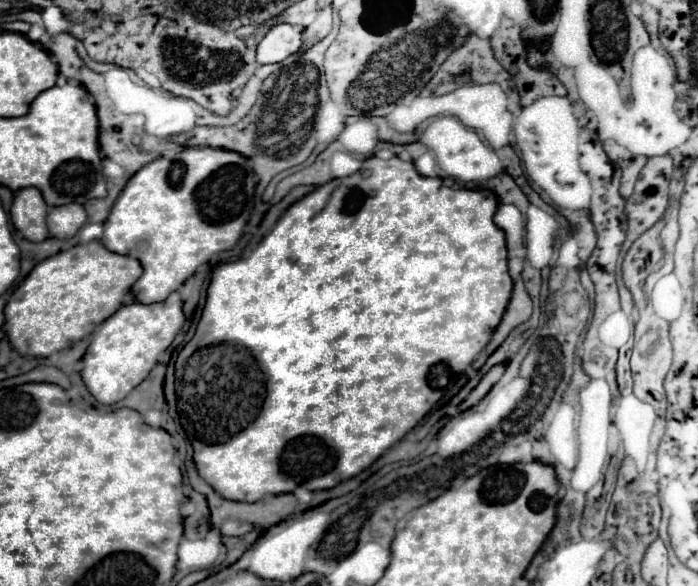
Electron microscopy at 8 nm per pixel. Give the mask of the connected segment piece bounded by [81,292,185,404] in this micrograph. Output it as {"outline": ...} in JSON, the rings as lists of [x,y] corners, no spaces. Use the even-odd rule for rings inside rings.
{"outline":[[[173,292],[165,302],[159,304],[133,302],[121,306],[111,318],[95,328],[93,340],[83,356],[85,366],[81,370],[81,376],[89,392],[101,404],[115,404],[123,400],[137,384],[149,376],[159,356],[171,346],[183,324],[185,314],[179,292]]]}

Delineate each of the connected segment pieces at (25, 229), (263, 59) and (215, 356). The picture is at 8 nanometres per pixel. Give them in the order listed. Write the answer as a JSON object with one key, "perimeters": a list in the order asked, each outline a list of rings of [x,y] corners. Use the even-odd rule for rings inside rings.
{"perimeters":[[[[23,188],[15,194],[13,206],[11,206],[11,222],[13,226],[31,242],[43,242],[47,234],[47,204],[43,202],[43,196],[35,188]]],[[[277,24],[273,26],[267,36],[261,40],[257,48],[257,62],[259,64],[273,64],[281,62],[287,56],[301,50],[301,32],[291,24]]],[[[373,156],[363,160],[361,170],[355,174],[335,178],[295,202],[249,258],[217,266],[211,276],[197,332],[175,362],[177,412],[193,444],[199,476],[215,486],[223,498],[237,502],[257,502],[265,494],[293,492],[297,486],[307,490],[333,488],[369,468],[387,448],[417,426],[437,400],[441,400],[451,380],[487,346],[511,300],[513,280],[507,272],[505,232],[491,220],[497,208],[499,198],[495,192],[449,188],[441,178],[421,176],[413,162],[405,162],[397,156],[389,160]]]]}

